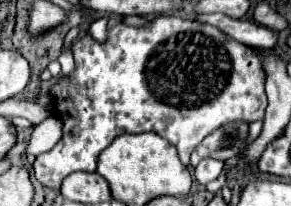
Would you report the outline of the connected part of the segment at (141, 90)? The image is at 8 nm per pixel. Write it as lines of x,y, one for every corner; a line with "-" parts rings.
158,16
148,28
114,24
108,32
106,44
98,44
90,36
84,36
74,42
72,52
76,72
58,80
50,90
56,116
64,122
62,140
50,152
36,156
34,162
36,180
52,190
60,190
62,180
72,172
94,172
98,154
124,132
160,134
178,148
180,162
188,166
192,150
212,134
212,130
224,126
224,122
256,122
264,116
266,74
262,70
262,50
228,38
216,26
198,20
182,20
178,16

